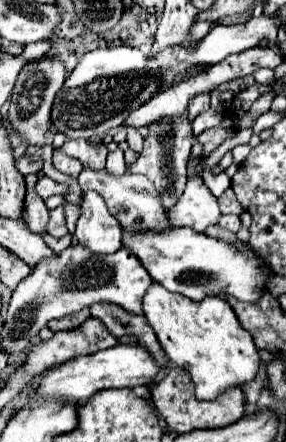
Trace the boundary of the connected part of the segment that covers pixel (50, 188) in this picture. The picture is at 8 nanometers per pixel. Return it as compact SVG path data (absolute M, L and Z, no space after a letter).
M40 178L38 180L38 186L36 186L36 192L46 200L48 196L52 196L52 194L60 194L60 196L66 196L68 194L68 186L66 184L58 184L58 182L54 182L54 180L50 180L50 178Z

